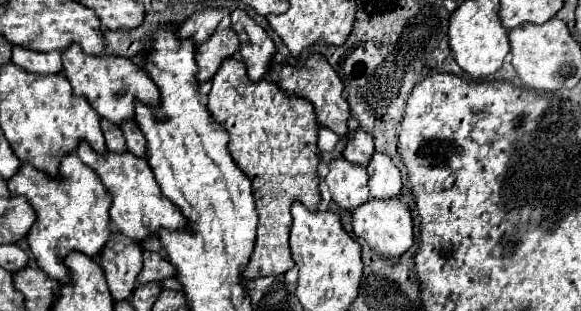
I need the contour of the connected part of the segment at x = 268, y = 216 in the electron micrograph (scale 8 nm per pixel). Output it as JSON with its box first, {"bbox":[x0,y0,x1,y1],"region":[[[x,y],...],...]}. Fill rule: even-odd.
{"bbox":[207,57,321,279],"region":[[[227,57],[213,77],[207,109],[215,121],[227,127],[229,153],[253,185],[259,227],[255,249],[243,271],[243,277],[257,279],[265,275],[281,275],[293,267],[289,251],[293,201],[301,199],[301,203],[313,211],[321,201],[317,177],[319,123],[313,115],[313,107],[299,95],[287,95],[273,81],[251,81],[245,65],[235,57]]]}

